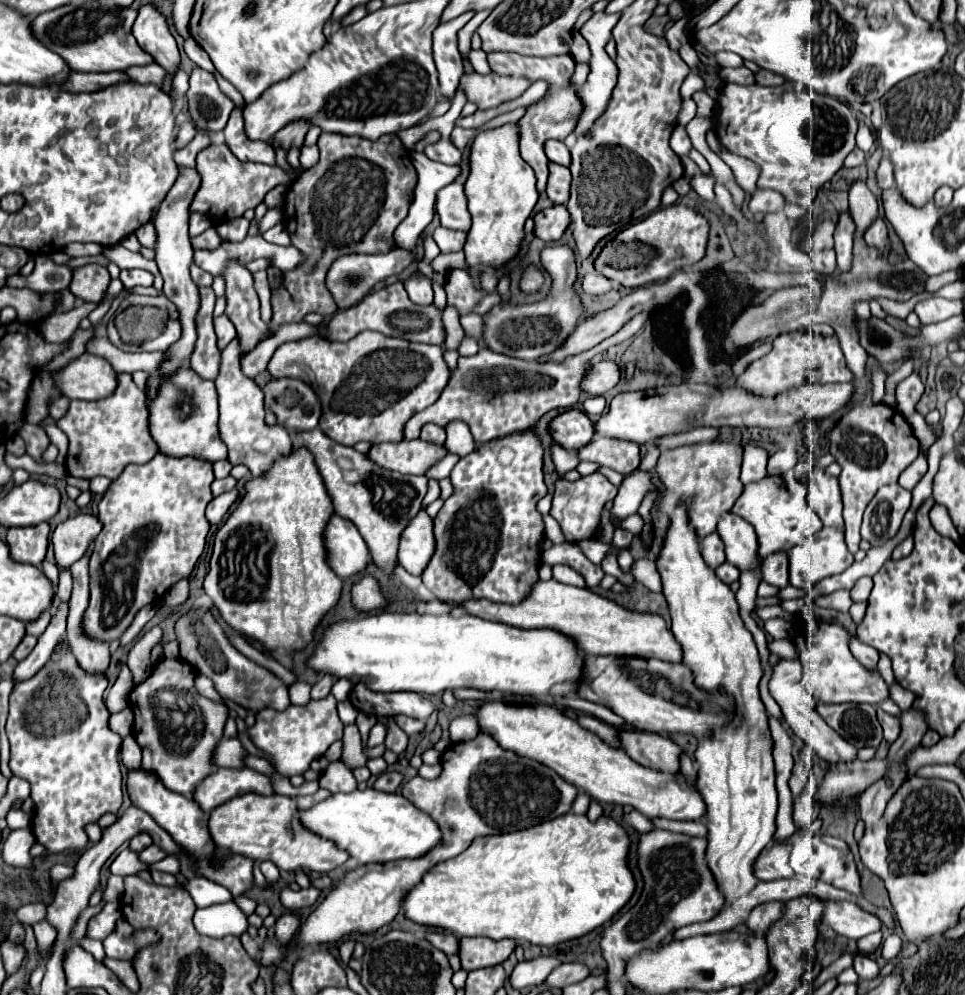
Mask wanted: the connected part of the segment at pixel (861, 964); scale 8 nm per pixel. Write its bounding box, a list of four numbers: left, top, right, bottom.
[854,955,878,979]

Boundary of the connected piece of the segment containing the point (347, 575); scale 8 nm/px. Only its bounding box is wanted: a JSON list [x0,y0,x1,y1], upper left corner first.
[324,515,370,579]

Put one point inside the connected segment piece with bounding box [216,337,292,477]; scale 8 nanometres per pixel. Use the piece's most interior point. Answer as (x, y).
(250, 442)

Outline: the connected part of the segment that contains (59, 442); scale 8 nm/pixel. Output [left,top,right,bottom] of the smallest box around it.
[43,424,69,464]

